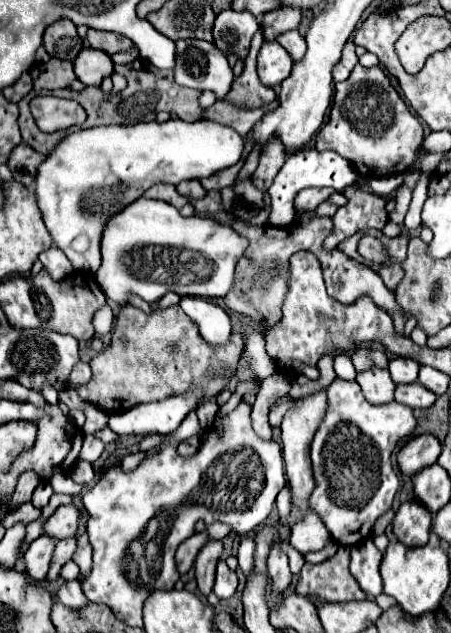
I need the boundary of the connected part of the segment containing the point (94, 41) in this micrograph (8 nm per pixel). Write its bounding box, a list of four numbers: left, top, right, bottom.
[87,30,133,54]

